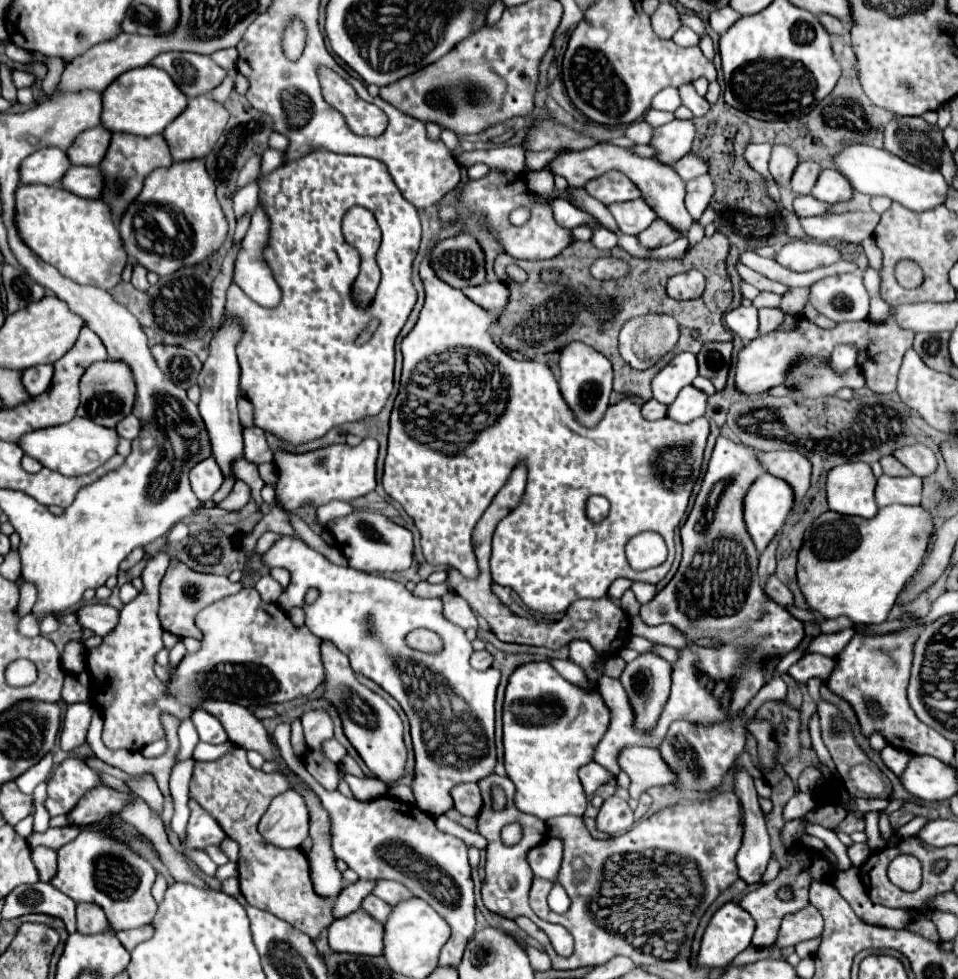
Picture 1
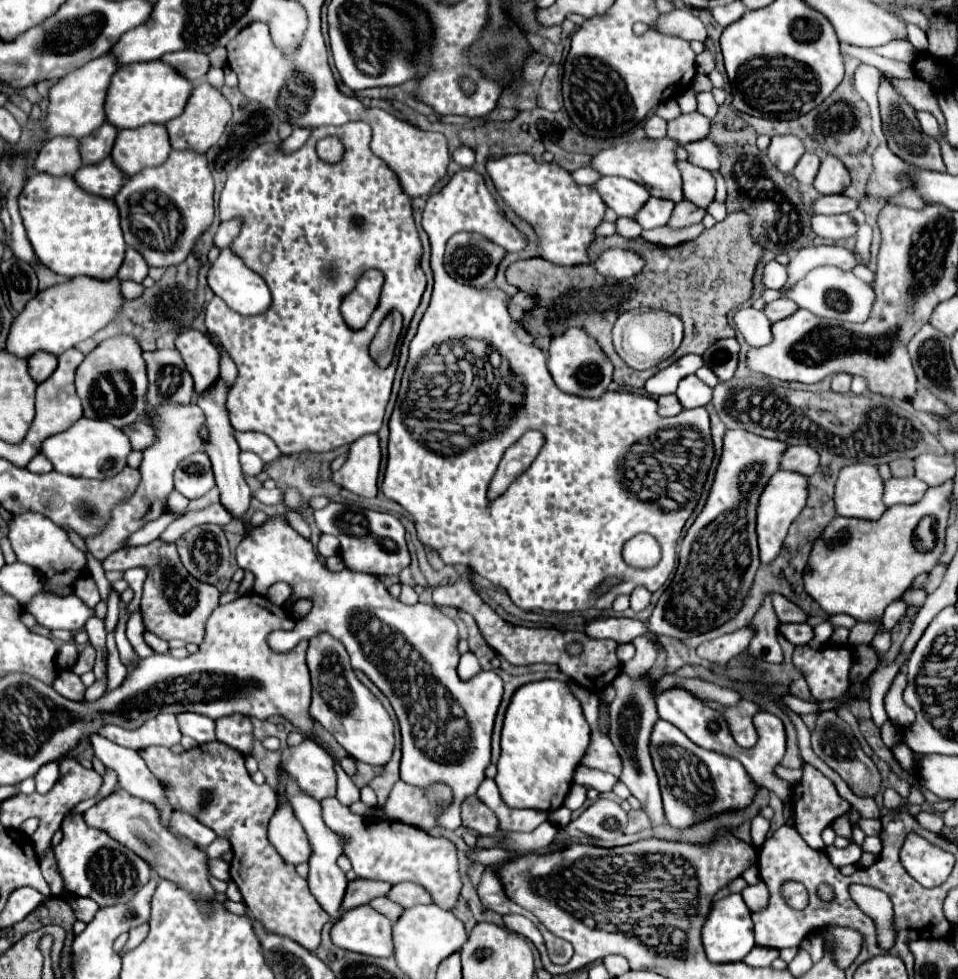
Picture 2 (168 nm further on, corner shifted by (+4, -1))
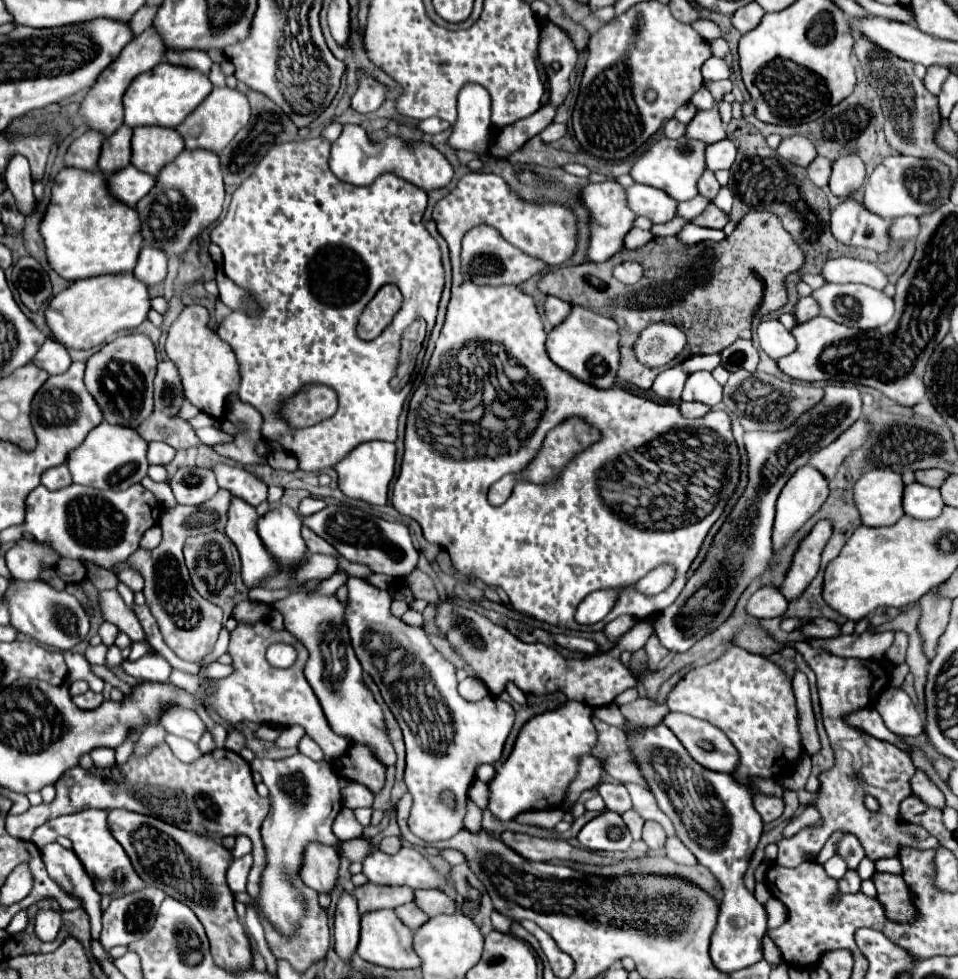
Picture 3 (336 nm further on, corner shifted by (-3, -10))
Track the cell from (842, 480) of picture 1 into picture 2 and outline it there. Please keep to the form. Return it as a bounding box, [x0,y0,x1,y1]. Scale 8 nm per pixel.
[834,463,886,519]

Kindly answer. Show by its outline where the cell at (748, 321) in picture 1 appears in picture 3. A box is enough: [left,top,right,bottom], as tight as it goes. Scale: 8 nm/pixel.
[757,318,797,360]

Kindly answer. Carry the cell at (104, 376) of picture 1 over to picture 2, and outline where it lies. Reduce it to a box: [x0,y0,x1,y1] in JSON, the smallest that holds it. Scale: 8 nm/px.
[76,335,148,427]

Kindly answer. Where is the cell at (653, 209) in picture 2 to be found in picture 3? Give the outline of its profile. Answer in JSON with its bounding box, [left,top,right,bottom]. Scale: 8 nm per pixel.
[677,196,709,220]

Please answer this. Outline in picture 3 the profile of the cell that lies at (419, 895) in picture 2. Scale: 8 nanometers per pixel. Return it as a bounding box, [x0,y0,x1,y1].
[415,888,457,918]

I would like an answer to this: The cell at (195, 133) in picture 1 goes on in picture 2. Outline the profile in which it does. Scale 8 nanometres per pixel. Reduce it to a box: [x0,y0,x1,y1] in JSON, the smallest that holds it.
[166,83,232,153]

